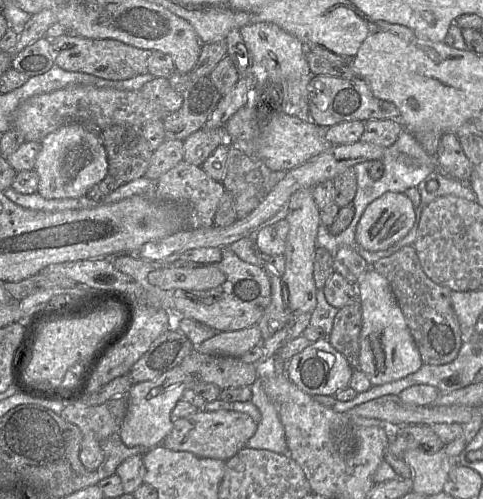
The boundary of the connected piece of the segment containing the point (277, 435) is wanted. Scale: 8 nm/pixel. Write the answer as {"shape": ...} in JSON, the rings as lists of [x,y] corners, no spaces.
{"shape":[[[257,377],[250,388],[251,402],[259,409],[261,419],[257,423],[255,434],[247,441],[245,447],[288,454],[284,427],[275,405],[264,390],[262,379]]]}

